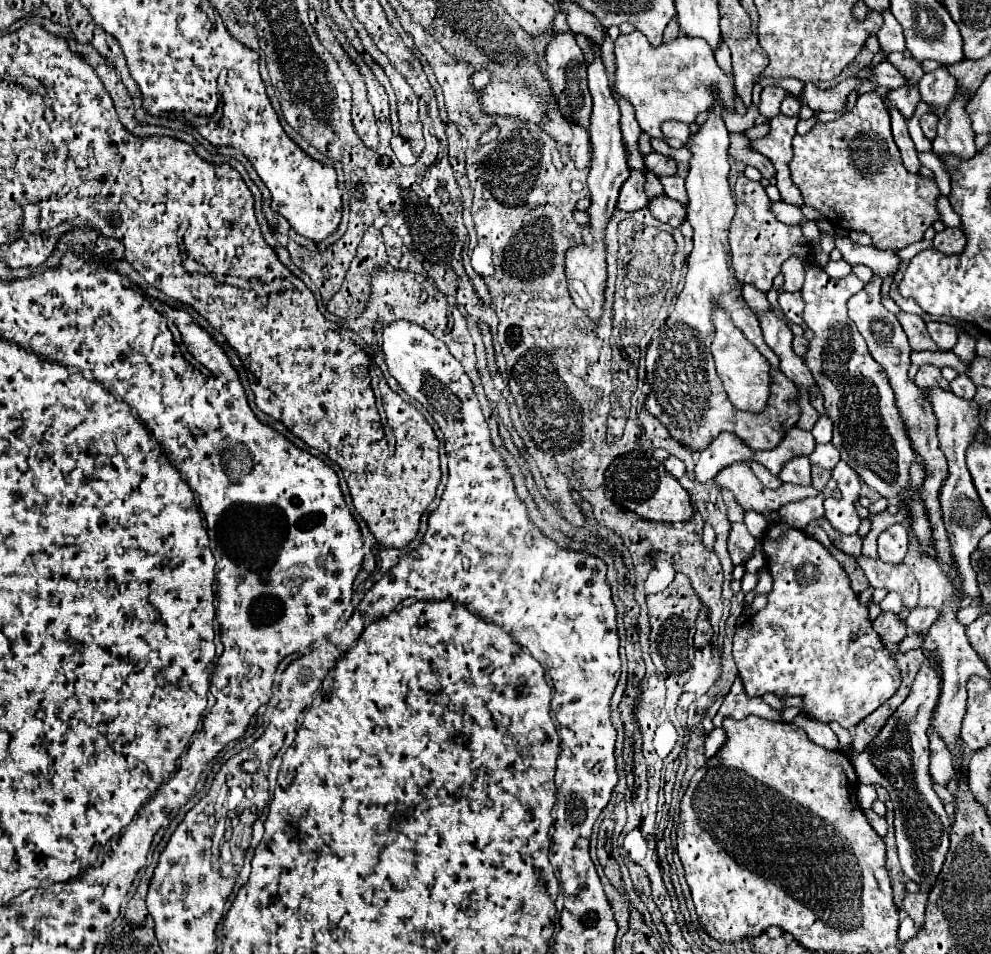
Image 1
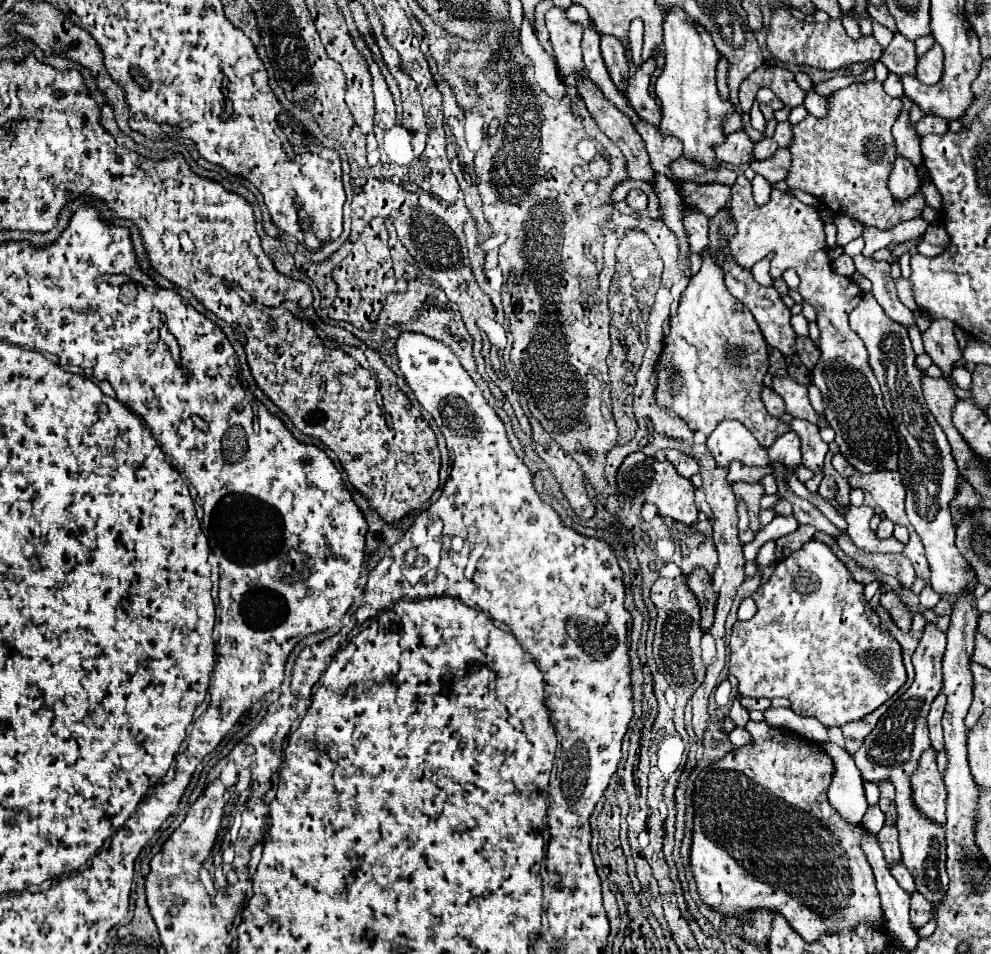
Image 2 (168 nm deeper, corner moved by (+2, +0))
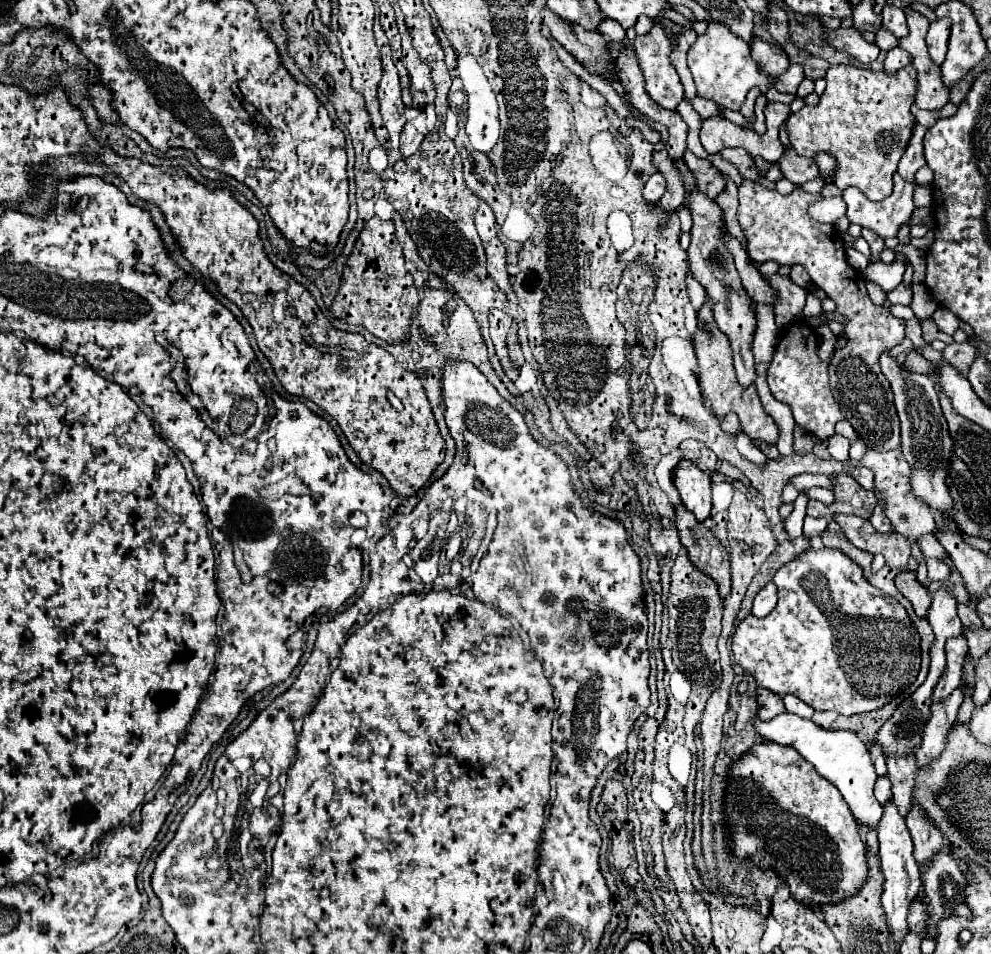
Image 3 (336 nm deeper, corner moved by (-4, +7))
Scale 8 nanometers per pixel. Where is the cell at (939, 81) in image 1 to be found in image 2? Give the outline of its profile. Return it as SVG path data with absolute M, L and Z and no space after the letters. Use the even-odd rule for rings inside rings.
M934 43L920 59L918 59L918 69L916 69L916 77L918 81L926 83L926 85L934 85L942 79L942 71L944 71L944 55L942 55L942 47L938 43Z

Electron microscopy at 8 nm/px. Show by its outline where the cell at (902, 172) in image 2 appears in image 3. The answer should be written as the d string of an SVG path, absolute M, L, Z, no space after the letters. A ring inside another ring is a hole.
M894 172L894 192L892 196L888 196L886 200L882 202L874 202L866 198L864 194L860 194L856 188L850 188L850 190L844 190L842 192L842 198L844 202L848 204L848 210L846 210L846 218L850 220L850 224L858 224L862 228L868 228L872 232L876 232L880 238L894 238L898 234L898 228L902 224L906 224L914 212L914 202L912 202L912 194L914 194L914 188L918 184L916 182L910 182L906 178L902 178L898 172Z

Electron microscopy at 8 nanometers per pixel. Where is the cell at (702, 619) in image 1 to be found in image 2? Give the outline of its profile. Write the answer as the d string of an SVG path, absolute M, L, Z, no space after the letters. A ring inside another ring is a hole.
M696 567L696 571L692 575L686 575L684 579L700 601L702 629L706 631L714 623L714 609L716 609L716 595L712 591L712 579L708 579L708 573L704 571L704 567Z

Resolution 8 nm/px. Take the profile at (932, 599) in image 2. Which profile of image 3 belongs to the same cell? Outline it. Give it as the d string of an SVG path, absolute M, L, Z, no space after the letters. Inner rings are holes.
M928 558L926 564L928 564L930 582L944 582L950 576L950 570L948 570L948 566L944 562L940 562L936 558Z

